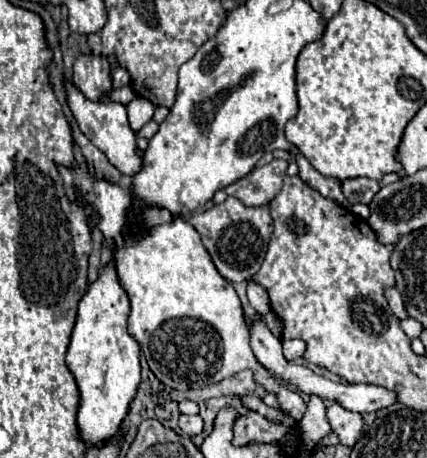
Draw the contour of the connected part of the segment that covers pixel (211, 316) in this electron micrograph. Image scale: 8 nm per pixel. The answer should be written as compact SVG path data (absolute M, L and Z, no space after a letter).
M60 167L60 173L64 177L64 185L68 191L68 197L80 197L80 201L84 205L94 205L98 215L100 215L100 231L104 233L110 249L112 249L112 257L118 269L118 279L120 285L124 287L124 291L130 297L130 319L128 319L128 333L138 341L146 363L150 367L150 371L158 377L158 381L162 381L166 387L178 389L178 391L188 391L188 389L202 389L206 385L218 383L222 379L228 379L232 375L236 375L242 369L252 369L255 381L262 383L268 391L272 391L280 405L282 411L292 415L296 421L302 419L304 411L306 411L306 403L302 401L302 397L280 385L276 379L266 377L266 369L256 361L252 349L250 349L250 339L248 339L248 323L242 311L242 303L232 287L232 283L228 283L214 267L206 247L200 241L198 231L184 219L172 219L172 215L164 209L158 207L148 207L144 209L144 213L140 215L140 219L144 221L142 231L138 235L128 235L128 227L126 221L128 217L128 207L132 203L132 193L126 187L118 187L118 185L110 185L108 181L98 181L94 177L94 173L90 169L64 169Z

